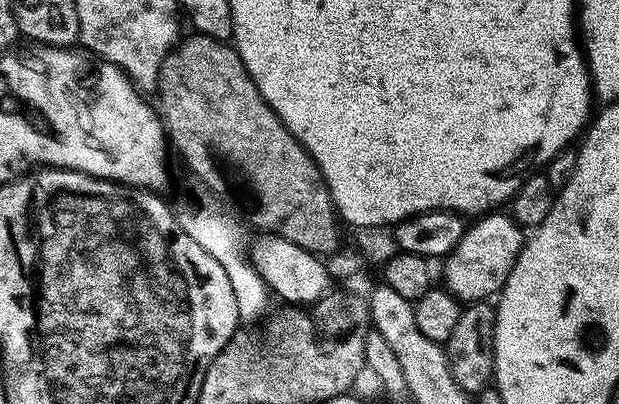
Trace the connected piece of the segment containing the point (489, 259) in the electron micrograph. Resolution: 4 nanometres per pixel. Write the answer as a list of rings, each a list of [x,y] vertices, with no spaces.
[[[487,214],[476,219],[475,224],[466,229],[461,241],[463,264],[455,264],[447,272],[449,291],[464,305],[487,302],[498,297],[507,284],[509,274],[517,262],[519,252],[525,243],[525,232],[510,215]]]

